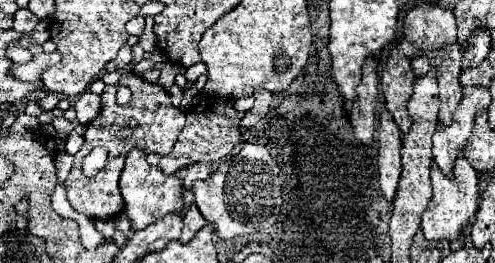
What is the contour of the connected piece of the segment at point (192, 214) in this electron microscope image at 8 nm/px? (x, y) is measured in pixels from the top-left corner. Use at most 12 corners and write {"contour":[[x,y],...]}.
{"contour":[[195,204],[183,216],[183,232],[179,242],[189,242],[205,218]]}

